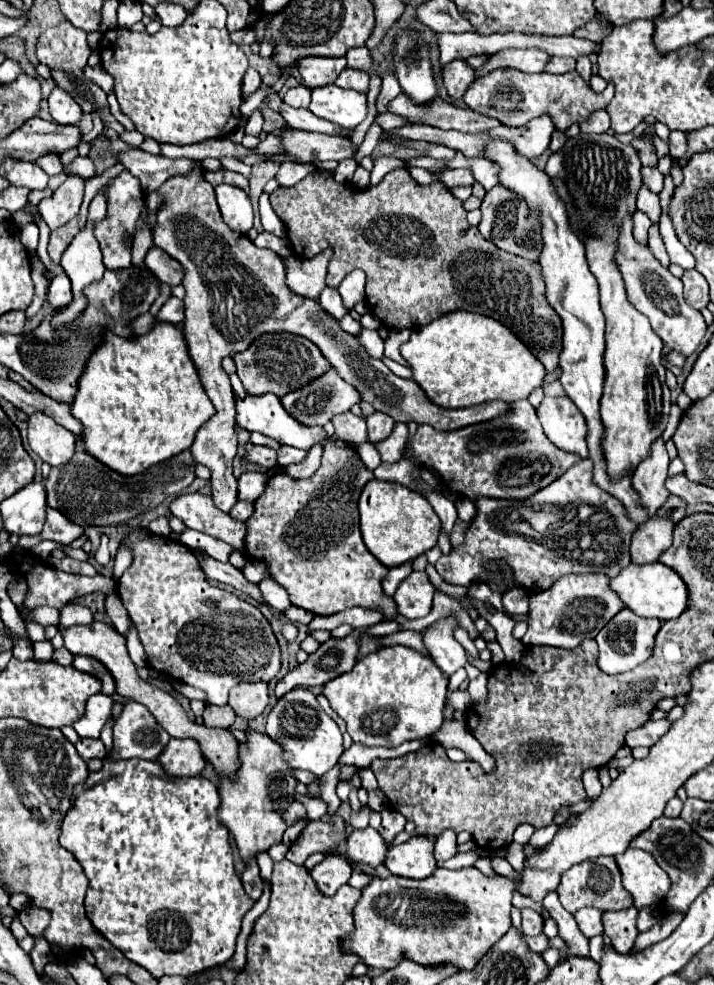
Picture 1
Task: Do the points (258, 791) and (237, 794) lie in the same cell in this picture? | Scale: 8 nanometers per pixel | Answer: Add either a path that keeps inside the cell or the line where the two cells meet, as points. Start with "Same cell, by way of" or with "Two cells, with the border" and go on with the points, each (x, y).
Same cell, by way of (246, 798)

